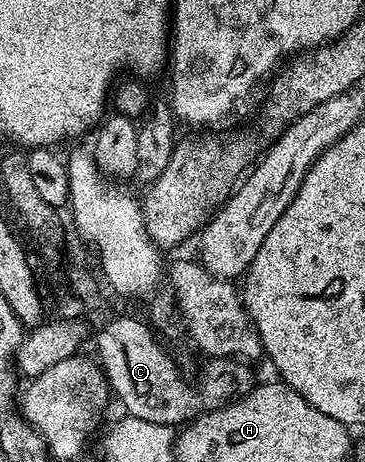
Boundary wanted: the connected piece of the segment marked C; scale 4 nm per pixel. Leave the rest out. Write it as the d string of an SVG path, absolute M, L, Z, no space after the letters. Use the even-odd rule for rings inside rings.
M113 316L95 332L96 359L109 379L110 389L116 399L117 396L121 399L128 415L143 418L143 422L181 426L202 412L212 412L236 400L243 390L254 387L255 379L249 369L252 367L236 358L210 359L210 364L201 372L201 381L188 384L176 362L169 357L168 350L153 337L154 329L142 320L133 316Z

